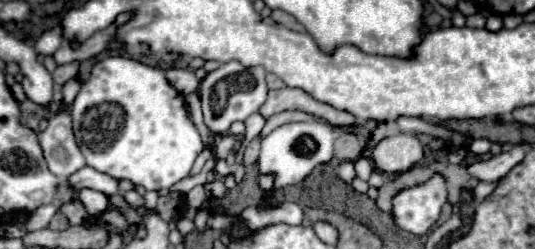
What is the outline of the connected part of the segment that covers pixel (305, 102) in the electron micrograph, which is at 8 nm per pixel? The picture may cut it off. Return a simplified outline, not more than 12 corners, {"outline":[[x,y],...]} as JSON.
{"outline":[[298,88],[270,90],[260,114],[300,110],[332,126],[358,120]]}

